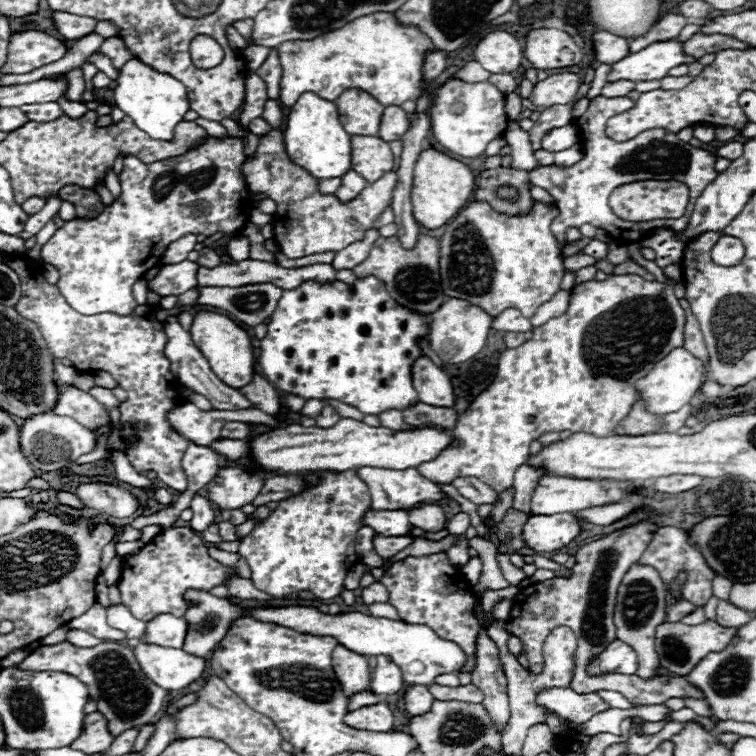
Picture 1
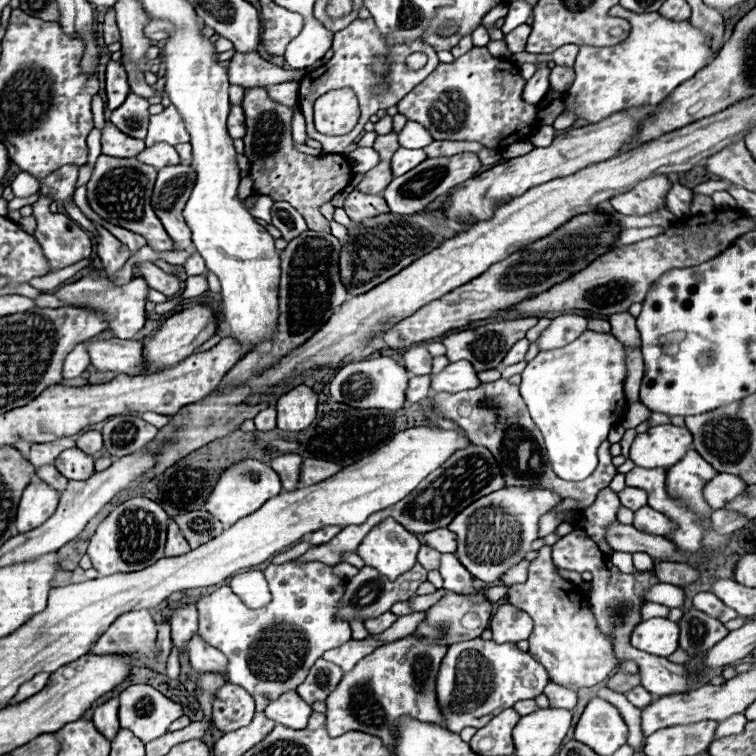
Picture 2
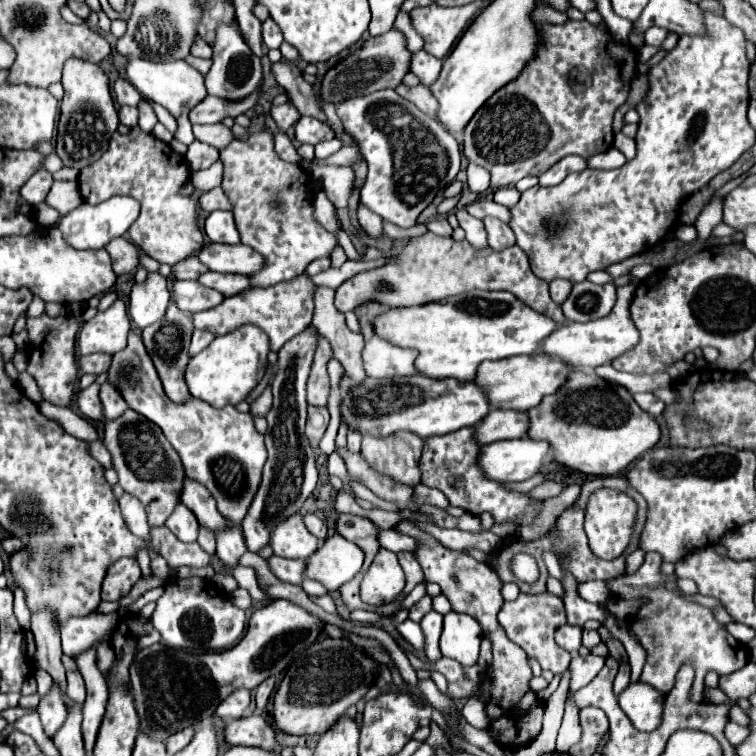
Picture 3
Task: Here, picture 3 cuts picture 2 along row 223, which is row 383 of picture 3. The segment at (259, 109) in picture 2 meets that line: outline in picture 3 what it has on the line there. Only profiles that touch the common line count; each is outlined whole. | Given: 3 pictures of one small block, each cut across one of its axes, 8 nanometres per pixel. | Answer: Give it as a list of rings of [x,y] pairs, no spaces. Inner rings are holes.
[[[320,338],[320,348],[316,348],[312,370],[308,376],[308,404],[310,406],[328,406],[328,394],[330,394],[330,382],[326,364],[332,358],[332,348],[328,340]]]

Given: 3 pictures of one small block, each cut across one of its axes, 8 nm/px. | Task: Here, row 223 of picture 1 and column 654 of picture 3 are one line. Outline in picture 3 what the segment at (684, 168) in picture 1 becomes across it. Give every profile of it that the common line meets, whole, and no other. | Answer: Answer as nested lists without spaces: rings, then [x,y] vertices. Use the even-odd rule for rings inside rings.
[[[648,552],[644,564],[634,572],[634,574],[624,574],[618,576],[614,580],[608,580],[608,588],[610,592],[620,598],[620,600],[642,600],[640,608],[638,608],[638,616],[634,616],[628,622],[628,632],[638,638],[638,644],[646,650],[646,664],[640,676],[640,682],[650,684],[652,688],[660,690],[662,694],[668,694],[674,686],[674,676],[678,672],[678,668],[690,660],[692,664],[696,664],[696,678],[690,690],[690,698],[696,702],[704,700],[704,676],[714,670],[718,676],[724,674],[732,674],[734,670],[740,670],[746,662],[748,656],[744,654],[744,650],[738,650],[738,642],[732,642],[732,636],[728,634],[728,630],[714,618],[714,612],[706,606],[700,606],[696,602],[688,602],[684,594],[674,592],[670,588],[662,588],[664,582],[672,582],[676,580],[676,576],[668,576],[662,574],[660,570],[662,566],[662,558],[656,552]],[[648,632],[656,632],[656,640],[652,640],[648,636]],[[656,644],[660,644],[660,648],[656,648]],[[672,658],[672,660],[670,660]],[[658,660],[670,664],[672,662],[672,672],[648,672],[648,664],[660,664]]]

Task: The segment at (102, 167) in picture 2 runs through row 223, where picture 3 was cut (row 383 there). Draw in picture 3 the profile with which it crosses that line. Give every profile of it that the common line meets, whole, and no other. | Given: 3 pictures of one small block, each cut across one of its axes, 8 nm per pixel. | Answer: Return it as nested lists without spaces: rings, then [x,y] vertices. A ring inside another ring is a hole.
[[[130,330],[128,346],[112,354],[108,382],[120,392],[128,408],[162,428],[168,442],[180,454],[186,476],[206,486],[214,496],[220,514],[232,524],[240,526],[260,488],[262,468],[266,462],[264,436],[254,428],[254,418],[250,414],[238,412],[234,406],[216,410],[214,406],[196,398],[192,398],[188,404],[172,404],[164,396],[160,378],[156,376],[156,368],[142,344],[138,330]]]

